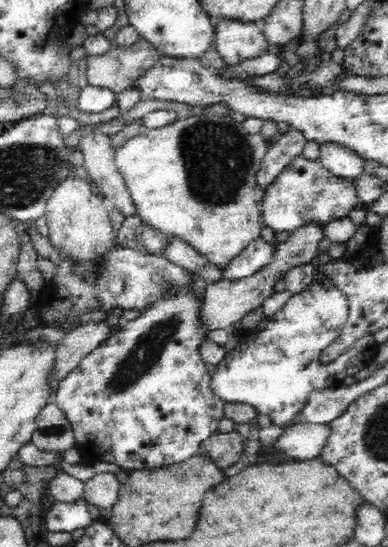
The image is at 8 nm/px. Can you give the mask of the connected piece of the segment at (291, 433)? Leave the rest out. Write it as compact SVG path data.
M293 424L275 441L279 451L295 460L312 460L320 457L329 437L329 424Z

